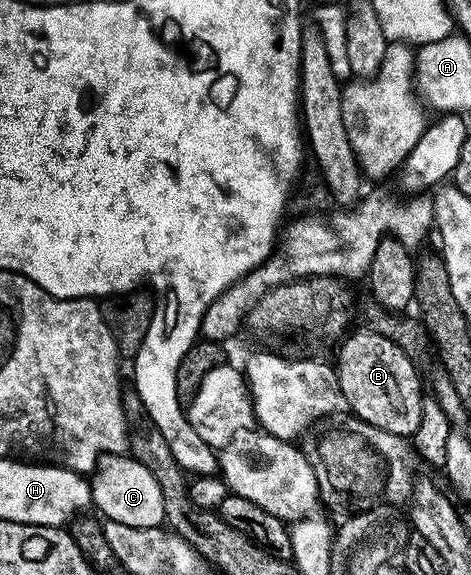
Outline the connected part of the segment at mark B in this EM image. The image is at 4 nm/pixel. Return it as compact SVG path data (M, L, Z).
M366 330L358 331L352 331L342 341L343 349L339 352L337 363L339 389L347 399L347 408L367 424L389 434L414 437L421 422L421 406L425 399L423 384L419 381L420 369L389 338Z

